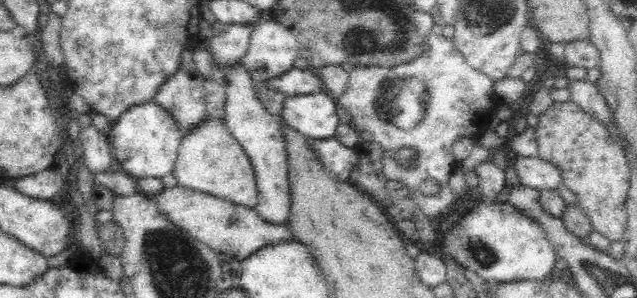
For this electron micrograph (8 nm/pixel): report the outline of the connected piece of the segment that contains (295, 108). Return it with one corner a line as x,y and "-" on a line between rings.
325,90
289,96
278,117
285,126
295,128
312,139
333,137
339,125
335,99

